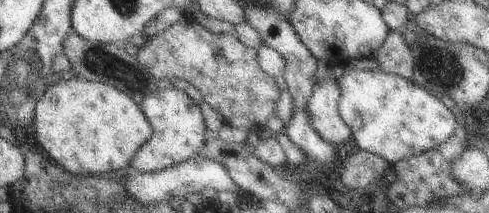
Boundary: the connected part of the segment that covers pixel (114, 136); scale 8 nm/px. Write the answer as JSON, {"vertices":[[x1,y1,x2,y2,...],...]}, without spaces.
{"vertices":[[79,77,61,80,46,87,46,91,36,100,35,138,41,148,49,154,63,169,75,175,107,176,109,172,124,169,130,171,130,164,135,153,152,135,152,126,139,104,127,94,117,90,111,84,100,81,88,81]]}

